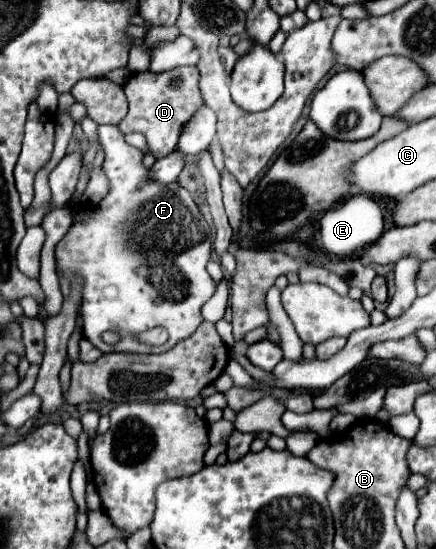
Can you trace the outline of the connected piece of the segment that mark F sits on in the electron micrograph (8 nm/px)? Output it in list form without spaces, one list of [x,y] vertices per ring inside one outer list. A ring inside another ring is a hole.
[[[100,125],[98,135],[106,153],[104,173],[110,179],[110,193],[94,205],[90,219],[74,223],[56,245],[56,267],[68,277],[78,273],[84,279],[82,329],[84,337],[102,353],[164,353],[198,329],[200,309],[218,287],[206,271],[212,245],[210,227],[184,187],[176,183],[162,187],[146,179],[142,151],[128,145],[116,125]],[[154,247],[162,251],[158,261],[152,257]],[[154,327],[168,331],[164,345],[146,345],[136,339],[106,345],[100,339],[104,331],[136,335]]]

